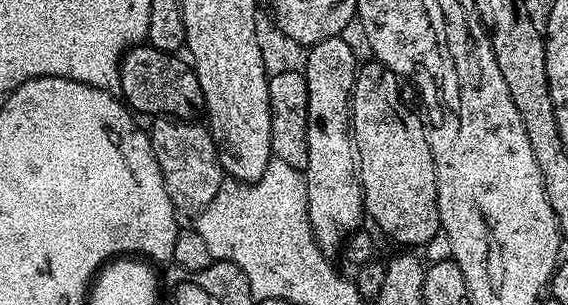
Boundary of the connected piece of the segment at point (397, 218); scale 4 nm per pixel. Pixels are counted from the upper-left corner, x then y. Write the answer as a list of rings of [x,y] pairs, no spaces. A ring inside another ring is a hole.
[[[370,62],[358,69],[355,73],[355,85],[351,91],[351,134],[355,141],[355,155],[357,157],[357,167],[359,170],[359,181],[363,187],[363,207],[369,220],[372,220],[385,235],[397,243],[403,244],[399,246],[415,246],[418,244],[424,246],[430,242],[436,234],[441,230],[439,222],[439,207],[437,206],[437,178],[435,177],[435,163],[433,162],[433,154],[429,150],[429,142],[427,141],[427,129],[424,121],[421,119],[418,111],[410,112],[407,104],[403,101],[403,96],[399,93],[400,77],[396,76],[393,70],[389,70],[385,65],[378,62]]]

